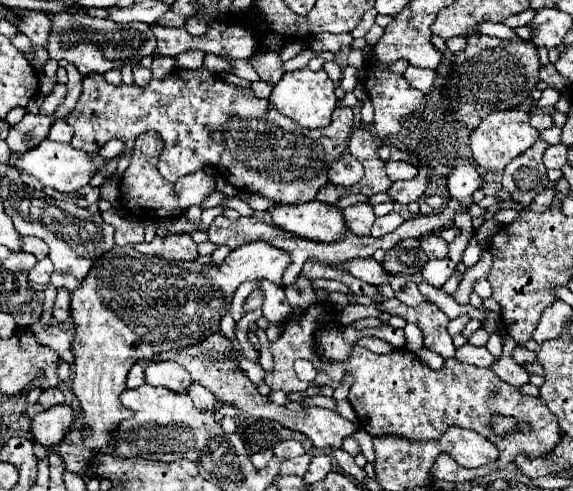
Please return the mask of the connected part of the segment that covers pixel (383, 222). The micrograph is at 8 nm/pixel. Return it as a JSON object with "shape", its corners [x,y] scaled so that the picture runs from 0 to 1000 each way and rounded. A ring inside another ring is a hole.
{"shape":[[[682,432],[668,444],[658,444],[654,456],[651,456],[651,468],[647,468],[647,481],[661,485],[661,481],[672,481],[679,473],[686,473],[696,456],[703,456],[703,444],[696,440],[696,432]]]}

